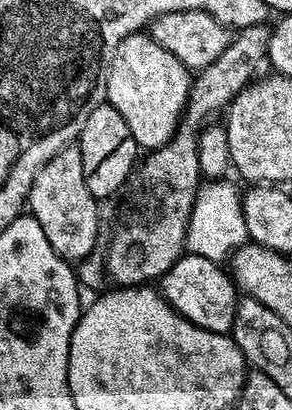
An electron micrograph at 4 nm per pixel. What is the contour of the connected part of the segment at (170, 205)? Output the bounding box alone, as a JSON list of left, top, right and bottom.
[104,22,271,287]

